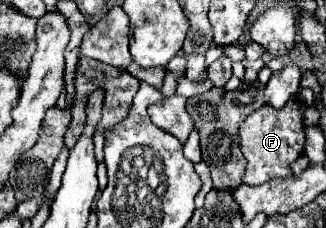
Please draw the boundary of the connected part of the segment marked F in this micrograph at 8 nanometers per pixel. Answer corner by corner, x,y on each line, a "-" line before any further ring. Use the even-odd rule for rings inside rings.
292,96
282,108
272,108
264,104
256,112
252,112
240,124
240,144
246,158
246,174
244,184
264,184
274,178
292,178
290,164
304,154
306,134
304,134
304,112
298,96

